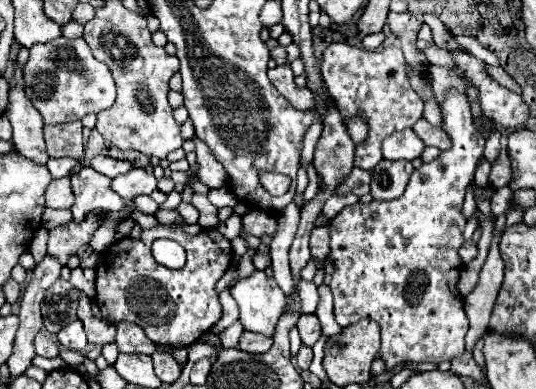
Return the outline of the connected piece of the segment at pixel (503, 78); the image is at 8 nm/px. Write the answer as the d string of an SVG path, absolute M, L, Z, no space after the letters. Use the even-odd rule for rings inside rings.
M489 66L487 68L489 70L489 76L491 78L495 78L501 86L505 86L505 88L509 88L511 92L517 92L517 82L503 70L503 68L495 68L495 66Z

